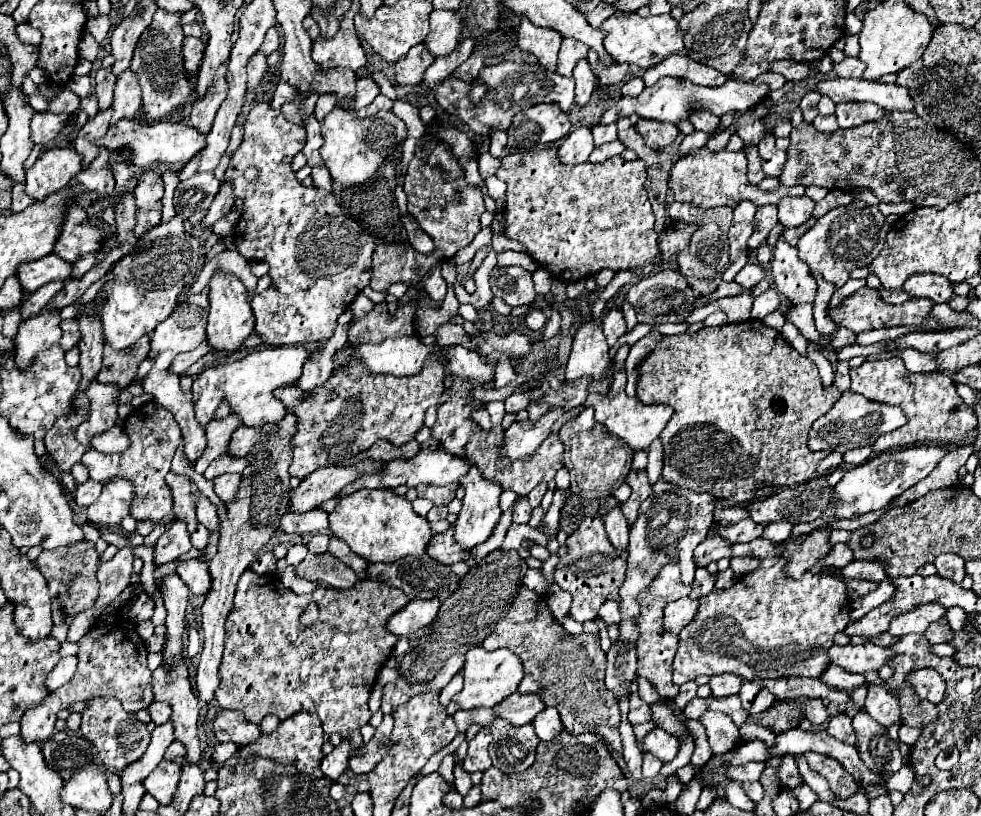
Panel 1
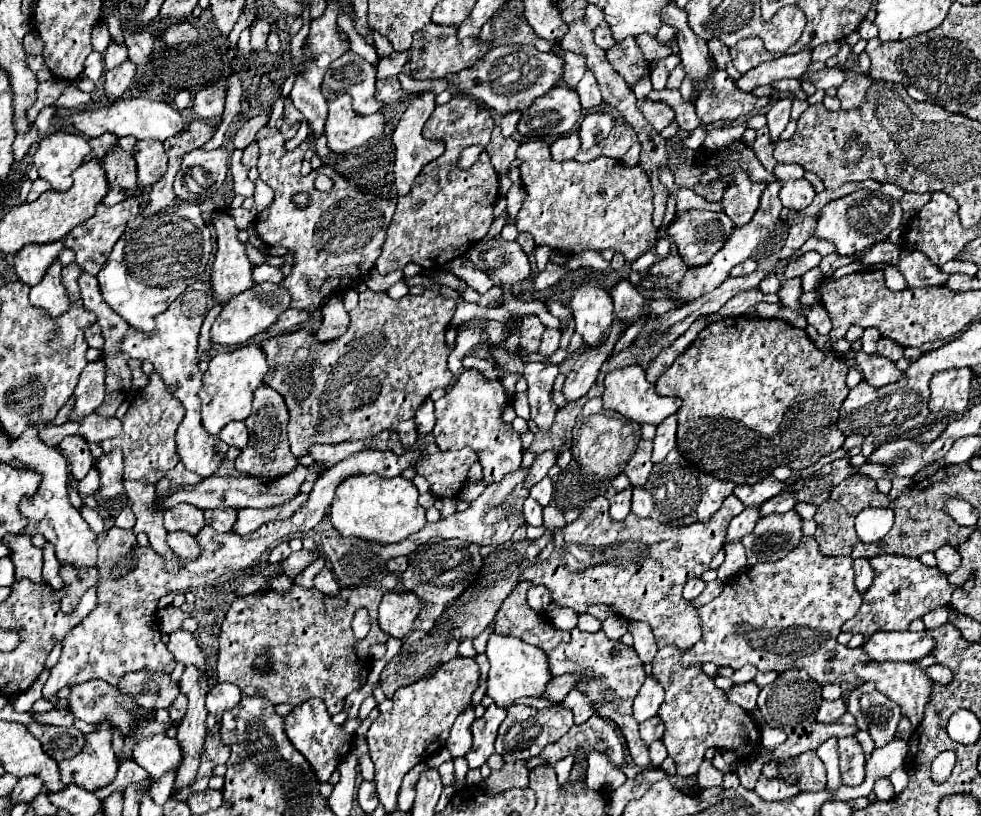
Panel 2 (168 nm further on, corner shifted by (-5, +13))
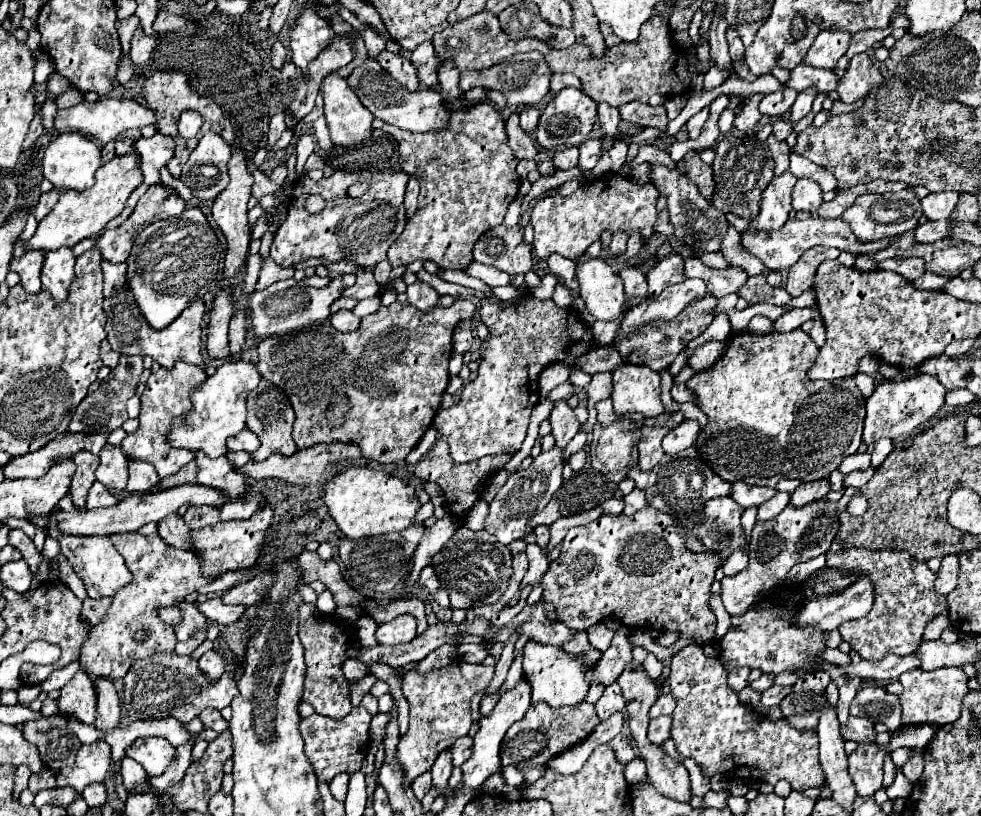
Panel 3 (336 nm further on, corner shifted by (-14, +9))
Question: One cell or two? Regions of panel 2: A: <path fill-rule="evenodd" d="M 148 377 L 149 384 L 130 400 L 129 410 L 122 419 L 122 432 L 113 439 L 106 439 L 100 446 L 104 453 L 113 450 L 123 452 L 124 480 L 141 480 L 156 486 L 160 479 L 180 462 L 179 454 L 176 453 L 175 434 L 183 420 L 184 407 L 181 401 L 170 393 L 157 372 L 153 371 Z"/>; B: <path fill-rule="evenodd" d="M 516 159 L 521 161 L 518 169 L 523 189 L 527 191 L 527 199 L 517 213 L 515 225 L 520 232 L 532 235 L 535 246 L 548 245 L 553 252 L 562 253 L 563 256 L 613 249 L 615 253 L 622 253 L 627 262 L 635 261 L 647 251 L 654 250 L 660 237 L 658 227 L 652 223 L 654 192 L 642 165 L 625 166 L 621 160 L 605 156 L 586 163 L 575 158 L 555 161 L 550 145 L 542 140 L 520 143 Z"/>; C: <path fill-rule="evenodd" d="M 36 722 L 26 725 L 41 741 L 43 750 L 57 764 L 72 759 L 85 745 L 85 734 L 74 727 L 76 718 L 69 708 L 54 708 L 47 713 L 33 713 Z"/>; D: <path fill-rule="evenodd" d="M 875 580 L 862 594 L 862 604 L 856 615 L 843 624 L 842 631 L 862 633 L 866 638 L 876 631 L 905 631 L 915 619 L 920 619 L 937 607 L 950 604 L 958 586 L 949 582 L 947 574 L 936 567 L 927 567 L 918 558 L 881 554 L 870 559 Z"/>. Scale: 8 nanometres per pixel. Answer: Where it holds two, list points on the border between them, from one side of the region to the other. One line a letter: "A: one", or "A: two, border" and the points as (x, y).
A: one
B: one
C: two, border (36, 722), (54, 724), (72, 726)
D: one

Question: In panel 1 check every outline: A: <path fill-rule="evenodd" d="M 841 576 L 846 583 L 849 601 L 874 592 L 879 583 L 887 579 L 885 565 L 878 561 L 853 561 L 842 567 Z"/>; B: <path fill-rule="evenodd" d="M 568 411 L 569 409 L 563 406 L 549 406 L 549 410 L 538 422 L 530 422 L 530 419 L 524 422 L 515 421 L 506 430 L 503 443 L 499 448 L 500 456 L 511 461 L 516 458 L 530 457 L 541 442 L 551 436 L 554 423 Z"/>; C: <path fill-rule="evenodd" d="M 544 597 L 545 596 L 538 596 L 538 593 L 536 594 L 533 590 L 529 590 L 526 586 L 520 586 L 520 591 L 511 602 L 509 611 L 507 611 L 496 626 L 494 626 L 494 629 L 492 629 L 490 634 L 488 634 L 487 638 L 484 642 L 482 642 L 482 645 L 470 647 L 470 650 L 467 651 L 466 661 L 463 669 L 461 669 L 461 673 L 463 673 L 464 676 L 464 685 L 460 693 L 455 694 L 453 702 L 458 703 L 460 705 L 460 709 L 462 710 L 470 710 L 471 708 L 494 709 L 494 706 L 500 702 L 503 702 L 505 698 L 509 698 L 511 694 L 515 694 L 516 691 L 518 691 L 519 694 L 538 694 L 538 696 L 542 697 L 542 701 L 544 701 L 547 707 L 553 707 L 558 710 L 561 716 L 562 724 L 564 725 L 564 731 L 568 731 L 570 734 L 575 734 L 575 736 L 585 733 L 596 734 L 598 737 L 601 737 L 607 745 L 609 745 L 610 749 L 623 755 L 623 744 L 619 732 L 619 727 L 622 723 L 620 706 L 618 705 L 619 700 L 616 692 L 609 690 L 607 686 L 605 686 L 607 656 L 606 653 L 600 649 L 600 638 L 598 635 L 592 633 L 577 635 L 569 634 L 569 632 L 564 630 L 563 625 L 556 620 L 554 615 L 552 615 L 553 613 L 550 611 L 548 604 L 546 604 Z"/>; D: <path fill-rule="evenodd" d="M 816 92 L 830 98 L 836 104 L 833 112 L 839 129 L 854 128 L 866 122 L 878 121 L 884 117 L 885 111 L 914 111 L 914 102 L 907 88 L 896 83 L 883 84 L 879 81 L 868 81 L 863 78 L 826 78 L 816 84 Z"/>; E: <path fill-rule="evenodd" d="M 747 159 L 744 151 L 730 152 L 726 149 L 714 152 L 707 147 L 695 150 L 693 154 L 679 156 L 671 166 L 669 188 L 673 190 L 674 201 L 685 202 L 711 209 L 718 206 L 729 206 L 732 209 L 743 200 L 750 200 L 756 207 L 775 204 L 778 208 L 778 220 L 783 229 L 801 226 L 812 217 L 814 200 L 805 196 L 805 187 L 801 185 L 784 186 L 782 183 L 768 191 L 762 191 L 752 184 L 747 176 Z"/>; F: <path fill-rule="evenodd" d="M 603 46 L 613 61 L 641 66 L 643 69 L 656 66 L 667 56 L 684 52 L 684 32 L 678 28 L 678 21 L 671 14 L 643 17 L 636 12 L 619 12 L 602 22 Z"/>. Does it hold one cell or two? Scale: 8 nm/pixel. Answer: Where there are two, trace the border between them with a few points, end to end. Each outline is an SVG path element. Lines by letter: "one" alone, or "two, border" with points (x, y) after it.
A: two, border (844, 579), (865, 579), (878, 583)
B: one
C: two, border (481, 645), (489, 650), (507, 648), (519, 658), (523, 677), (518, 690)
D: two, border (836, 105), (844, 101), (867, 101), (876, 103), (884, 111)
E: two, border (804, 196), (784, 196), (776, 204)
F: one

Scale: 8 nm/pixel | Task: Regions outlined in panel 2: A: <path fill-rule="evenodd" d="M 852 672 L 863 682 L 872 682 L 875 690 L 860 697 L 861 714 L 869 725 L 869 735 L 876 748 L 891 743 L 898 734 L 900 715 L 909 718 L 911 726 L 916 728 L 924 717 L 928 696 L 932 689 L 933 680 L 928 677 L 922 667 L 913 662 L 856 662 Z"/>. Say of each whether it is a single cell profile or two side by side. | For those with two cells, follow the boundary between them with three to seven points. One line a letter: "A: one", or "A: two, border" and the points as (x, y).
A: two, border (875, 690), (888, 696), (898, 706), (902, 714)

